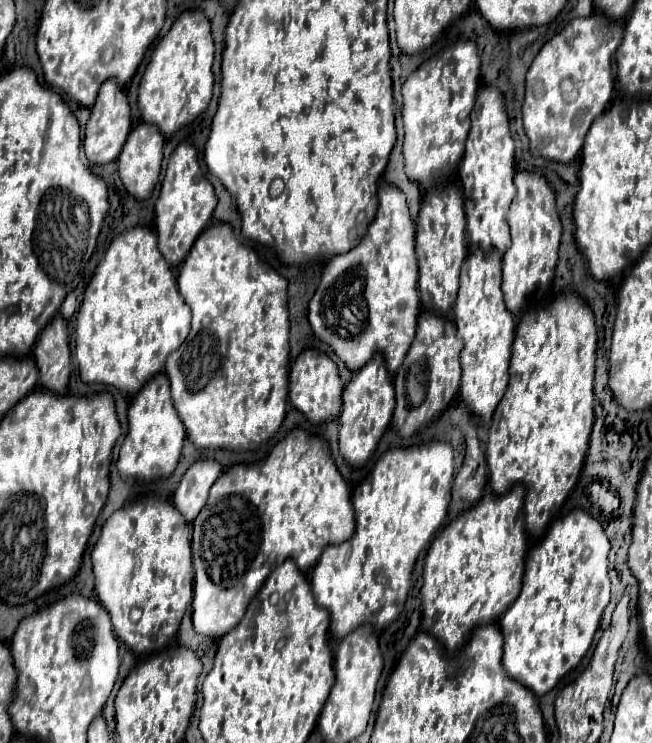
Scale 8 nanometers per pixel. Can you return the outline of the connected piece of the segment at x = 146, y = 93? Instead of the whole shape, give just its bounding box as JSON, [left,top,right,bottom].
[138,12,214,136]

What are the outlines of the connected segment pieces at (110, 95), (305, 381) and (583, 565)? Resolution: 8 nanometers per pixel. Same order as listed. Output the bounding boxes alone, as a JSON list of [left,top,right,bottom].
[[84,80,130,164],[288,350,344,424],[498,510,610,698]]

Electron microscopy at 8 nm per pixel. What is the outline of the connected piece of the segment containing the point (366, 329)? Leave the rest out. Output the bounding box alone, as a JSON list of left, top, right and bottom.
[308,182,420,374]

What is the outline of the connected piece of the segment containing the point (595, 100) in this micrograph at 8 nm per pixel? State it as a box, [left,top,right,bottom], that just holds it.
[522,14,624,164]

